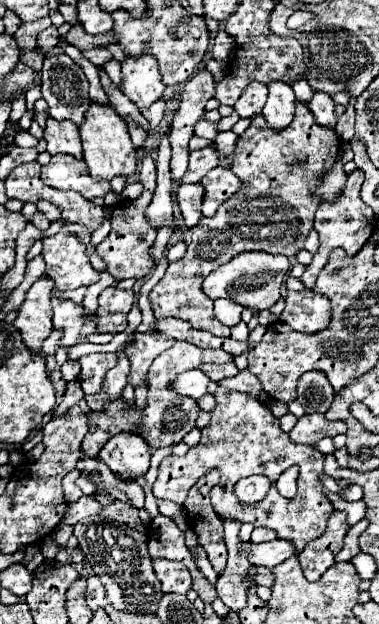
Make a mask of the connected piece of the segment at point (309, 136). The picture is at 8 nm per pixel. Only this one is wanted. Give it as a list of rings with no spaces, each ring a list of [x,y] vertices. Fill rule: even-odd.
[[[296,103],[294,121],[282,131],[272,131],[262,115],[252,117],[252,125],[238,137],[234,165],[230,167],[242,181],[242,187],[232,199],[218,207],[214,217],[202,217],[196,227],[186,231],[184,243],[188,251],[184,259],[170,263],[166,275],[150,291],[148,299],[154,317],[176,317],[188,321],[194,329],[210,331],[216,337],[230,337],[230,329],[214,317],[212,299],[200,289],[204,277],[244,251],[296,257],[296,253],[304,249],[306,235],[312,231],[318,207],[312,187],[316,187],[320,175],[336,163],[338,149],[338,135],[328,127],[320,127],[302,103]],[[296,157],[302,161],[294,163]]]

